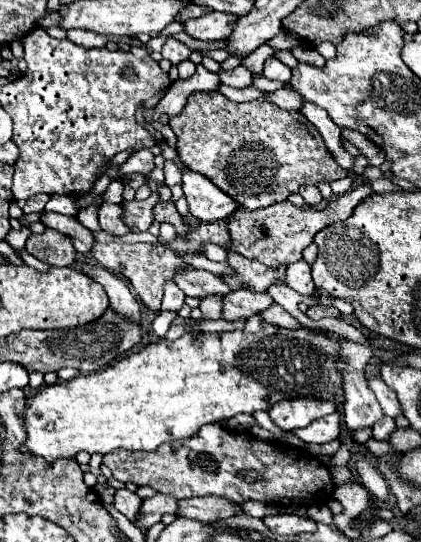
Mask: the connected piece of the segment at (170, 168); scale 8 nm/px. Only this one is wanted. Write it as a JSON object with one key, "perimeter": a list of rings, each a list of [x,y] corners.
{"perimeter":[[[167,161],[167,165],[165,165],[165,185],[173,187],[173,185],[179,185],[179,183],[181,183],[181,171],[173,163]]]}

